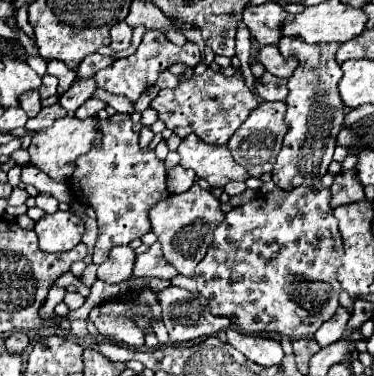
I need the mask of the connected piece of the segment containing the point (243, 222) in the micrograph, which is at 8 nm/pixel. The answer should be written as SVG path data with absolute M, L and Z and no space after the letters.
M315 184L315 186L309 186L309 188L297 186L293 190L275 188L273 192L263 194L263 196L257 196L255 200L251 200L251 202L247 202L243 206L237 206L231 212L225 214L225 220L215 230L215 236L213 236L213 242L209 246L207 256L195 268L195 280L197 280L199 294L203 298L207 298L207 302L209 302L211 314L215 314L215 316L227 316L241 332L255 334L255 336L273 336L273 334L277 334L277 336L285 336L289 340L309 338L341 306L339 304L341 284L337 280L337 268L341 266L341 256L343 256L343 242L341 242L341 234L337 230L337 218L333 216L333 210L329 208L329 188L323 188L321 184Z

